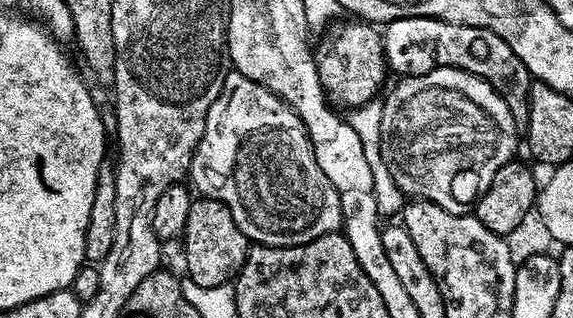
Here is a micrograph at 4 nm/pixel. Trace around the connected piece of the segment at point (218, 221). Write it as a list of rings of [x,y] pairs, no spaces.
[[[197,197],[192,200],[190,213],[187,216],[183,244],[187,259],[185,275],[195,285],[218,287],[224,283],[232,284],[243,269],[243,261],[247,261],[251,241],[235,225],[235,217],[231,217],[231,209],[217,199]]]

